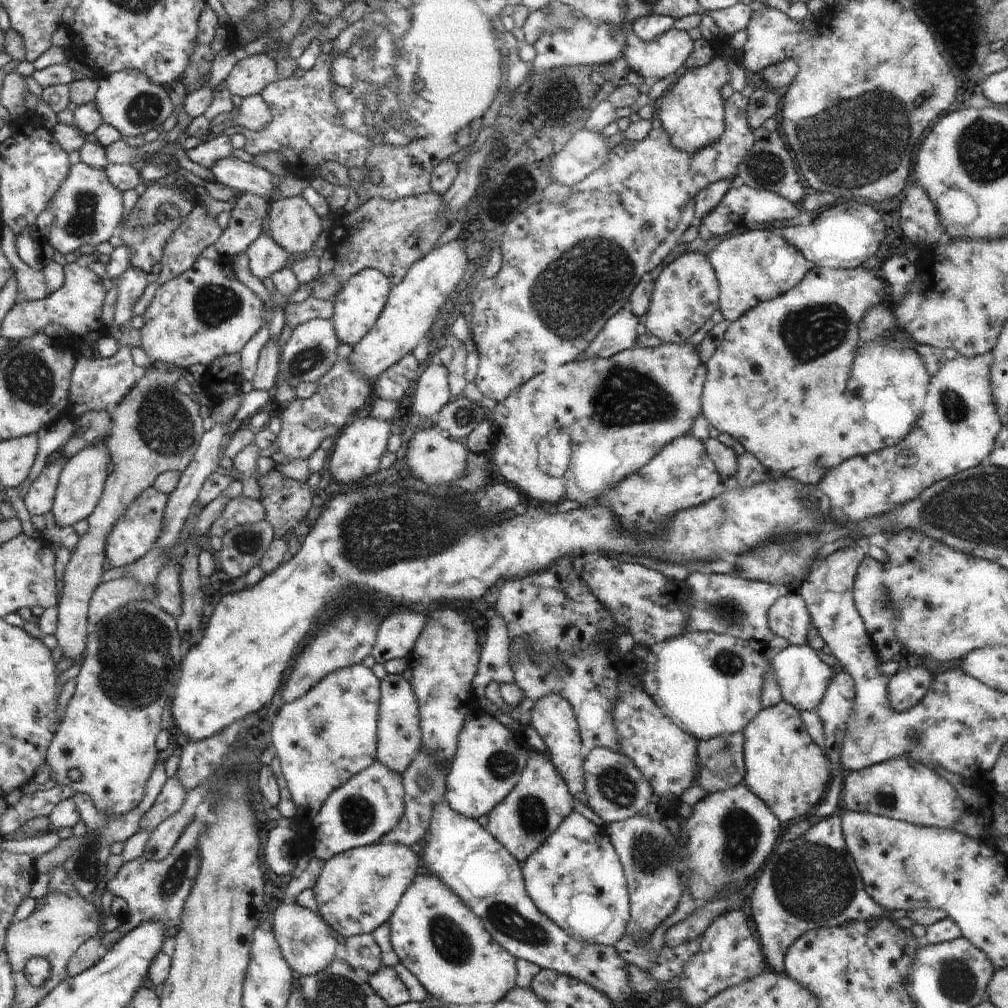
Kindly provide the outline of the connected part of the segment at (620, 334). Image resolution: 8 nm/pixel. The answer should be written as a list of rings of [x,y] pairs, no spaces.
[[[628,307],[623,308],[608,319],[604,328],[600,329],[598,336],[592,340],[592,344],[588,344],[584,353],[588,359],[612,358],[619,352],[634,348],[639,336],[636,328],[642,321],[643,319],[634,316]]]

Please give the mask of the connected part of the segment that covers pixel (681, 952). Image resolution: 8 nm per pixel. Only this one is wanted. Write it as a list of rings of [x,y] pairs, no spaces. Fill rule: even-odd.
[[[699,939],[688,940],[676,948],[668,948],[664,945],[656,964],[652,964],[650,968],[650,978],[656,984],[668,982],[684,972],[684,964],[690,964],[690,958],[694,958],[696,952],[700,952]]]

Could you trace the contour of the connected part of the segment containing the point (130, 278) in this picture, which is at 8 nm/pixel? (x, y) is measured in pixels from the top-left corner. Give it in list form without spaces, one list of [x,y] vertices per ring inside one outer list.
[[[130,266],[126,272],[117,279],[117,284],[119,294],[112,324],[120,324],[120,328],[122,329],[124,323],[130,320],[134,305],[145,291],[147,274],[134,266]]]

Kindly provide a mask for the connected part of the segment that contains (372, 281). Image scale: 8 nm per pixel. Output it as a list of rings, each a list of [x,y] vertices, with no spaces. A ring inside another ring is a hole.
[[[365,269],[355,276],[352,276],[333,298],[334,311],[332,323],[343,344],[356,345],[374,327],[376,320],[384,311],[392,284],[389,279],[375,269]]]

